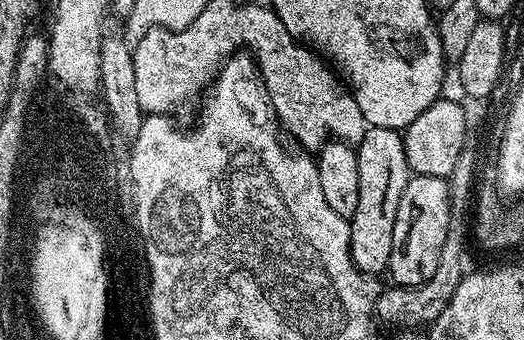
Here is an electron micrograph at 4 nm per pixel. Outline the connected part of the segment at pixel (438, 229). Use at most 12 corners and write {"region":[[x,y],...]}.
{"region":[[409,177],[387,273],[434,276],[452,219],[449,179]]}

